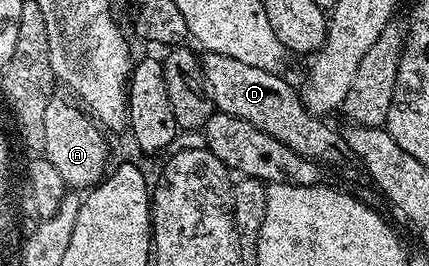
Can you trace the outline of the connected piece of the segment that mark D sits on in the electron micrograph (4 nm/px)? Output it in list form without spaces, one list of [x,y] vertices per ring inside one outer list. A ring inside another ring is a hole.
[[[214,51],[202,54],[200,60],[205,87],[217,111],[234,115],[243,121],[251,121],[251,125],[263,129],[263,133],[271,133],[271,137],[283,141],[295,149],[295,153],[313,159],[316,163],[334,163],[337,167],[345,167],[354,162],[344,134],[328,127],[325,124],[328,122],[322,116],[311,114],[303,105],[298,88],[280,79],[282,76],[278,72],[255,69],[255,65],[235,61],[235,57],[225,57]]]

